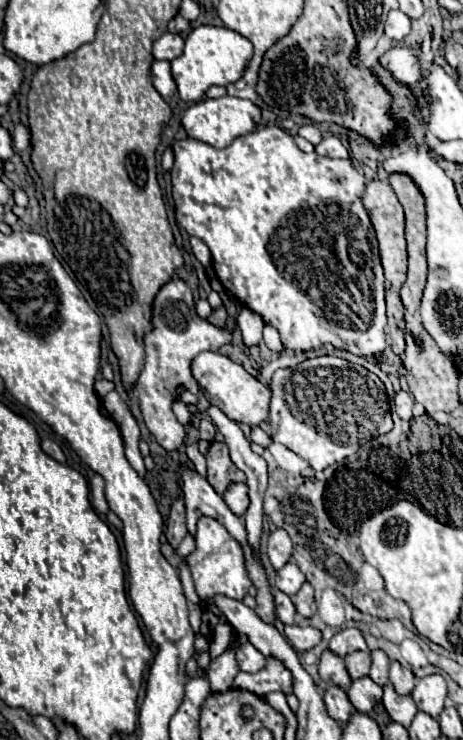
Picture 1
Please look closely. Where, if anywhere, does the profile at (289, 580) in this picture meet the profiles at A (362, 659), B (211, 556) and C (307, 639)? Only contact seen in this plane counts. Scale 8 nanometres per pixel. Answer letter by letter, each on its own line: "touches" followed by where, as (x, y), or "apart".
A: apart
B: apart
C: apart

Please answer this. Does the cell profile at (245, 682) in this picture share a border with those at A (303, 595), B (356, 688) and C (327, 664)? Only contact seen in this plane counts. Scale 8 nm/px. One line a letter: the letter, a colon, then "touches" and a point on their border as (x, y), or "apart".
A: apart
B: apart
C: apart

